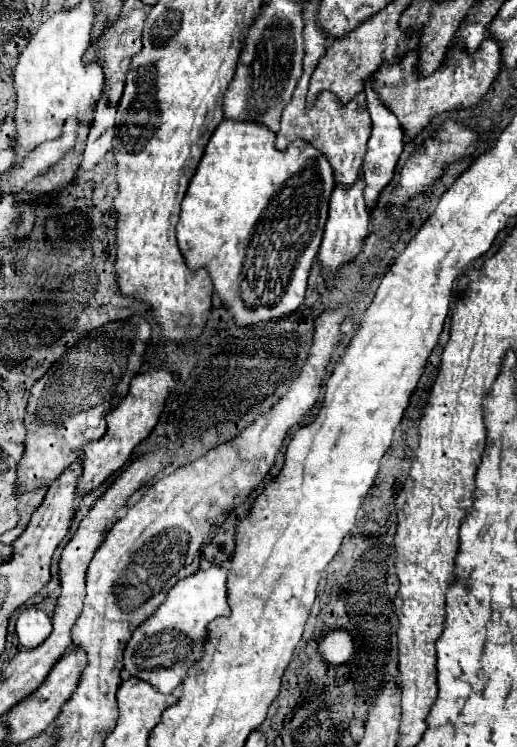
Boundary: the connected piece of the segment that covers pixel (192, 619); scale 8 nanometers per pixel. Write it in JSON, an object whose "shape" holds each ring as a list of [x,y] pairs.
{"shape":[[[208,566],[196,574],[180,580],[170,592],[166,602],[134,630],[124,650],[124,670],[130,676],[138,676],[152,684],[162,694],[172,694],[182,682],[186,668],[192,660],[202,656],[206,640],[206,626],[218,618],[228,616],[230,608],[226,602],[226,576],[228,570],[222,566]]]}

